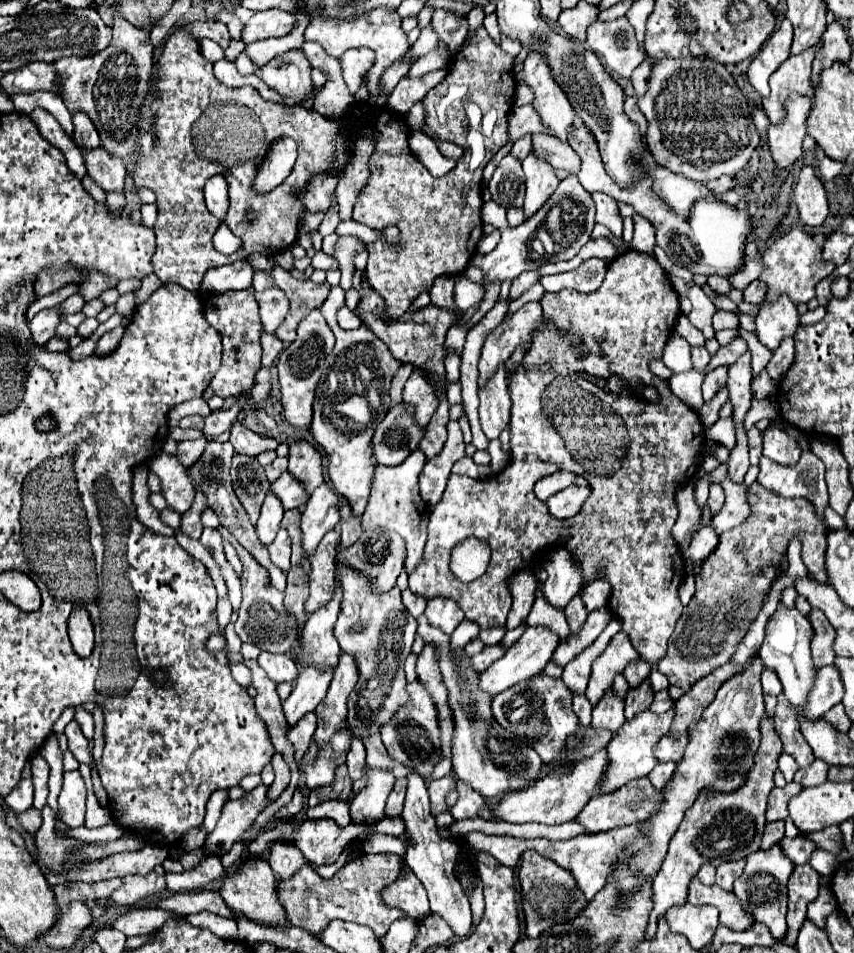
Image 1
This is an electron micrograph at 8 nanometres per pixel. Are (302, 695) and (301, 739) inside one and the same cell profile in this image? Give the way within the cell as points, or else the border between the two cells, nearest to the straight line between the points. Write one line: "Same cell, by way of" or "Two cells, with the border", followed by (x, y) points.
Two cells, with the border (290, 730), (293, 727), (295, 727), (295, 725), (297, 725), (297, 723), (305, 715), (307, 715), (307, 713), (314, 712)

